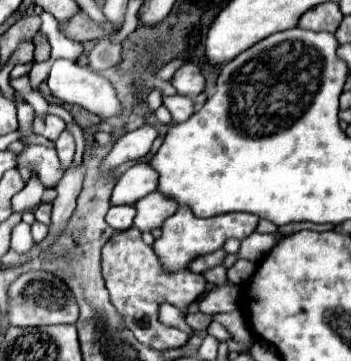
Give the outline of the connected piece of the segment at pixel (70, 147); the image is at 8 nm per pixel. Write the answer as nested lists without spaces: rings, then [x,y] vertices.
[[[64,130],[62,136],[56,140],[56,150],[58,150],[58,158],[60,158],[60,162],[62,162],[62,168],[68,168],[68,166],[72,164],[74,150],[76,150],[76,146],[74,146],[74,136],[72,136],[68,130]]]

